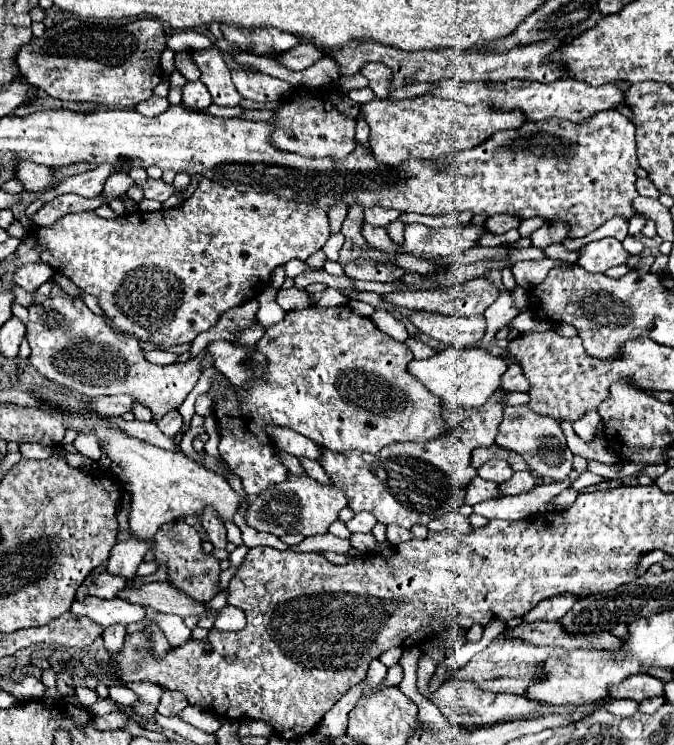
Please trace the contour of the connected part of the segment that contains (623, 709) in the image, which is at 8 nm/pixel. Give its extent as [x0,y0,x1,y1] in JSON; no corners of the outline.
[603,700,639,716]

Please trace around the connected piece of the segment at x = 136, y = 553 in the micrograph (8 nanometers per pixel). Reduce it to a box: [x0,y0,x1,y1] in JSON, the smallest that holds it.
[107,536,151,580]

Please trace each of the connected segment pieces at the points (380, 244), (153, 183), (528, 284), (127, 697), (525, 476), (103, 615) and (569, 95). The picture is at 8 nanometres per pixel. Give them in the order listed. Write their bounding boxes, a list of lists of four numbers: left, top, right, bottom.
[[361,222,401,254],[141,178,175,202],[511,258,567,290],[109,686,137,706],[499,472,535,496],[71,596,145,628],[431,78,623,122]]

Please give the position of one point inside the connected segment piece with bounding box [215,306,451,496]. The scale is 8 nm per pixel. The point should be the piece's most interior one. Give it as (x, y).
(331, 375)

